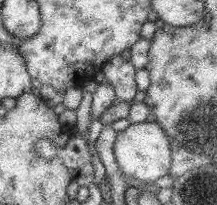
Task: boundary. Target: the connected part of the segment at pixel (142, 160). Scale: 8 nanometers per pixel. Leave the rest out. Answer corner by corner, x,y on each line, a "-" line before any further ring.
155,122
129,124
115,136
113,156
121,173
133,179
153,183
155,179
168,173
171,162
169,138

